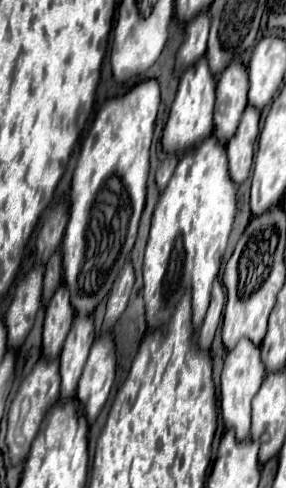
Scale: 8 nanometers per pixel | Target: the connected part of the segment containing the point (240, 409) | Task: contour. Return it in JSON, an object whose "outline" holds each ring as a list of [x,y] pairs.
{"outline":[[[241,339],[233,351],[225,357],[225,367],[221,373],[221,415],[227,429],[233,429],[237,435],[237,441],[249,439],[249,427],[251,427],[251,401],[255,393],[259,391],[261,383],[265,379],[265,367],[261,363],[259,347],[253,345],[247,339]]]}

